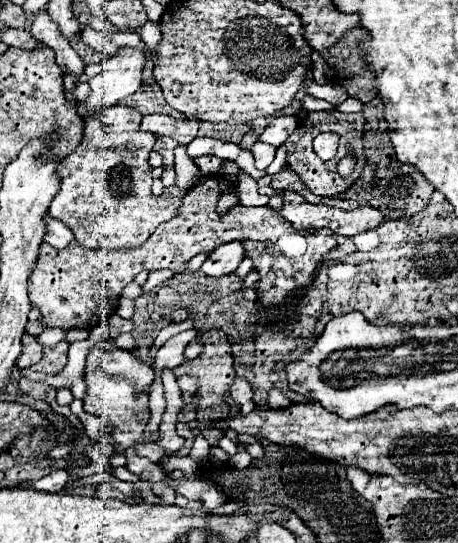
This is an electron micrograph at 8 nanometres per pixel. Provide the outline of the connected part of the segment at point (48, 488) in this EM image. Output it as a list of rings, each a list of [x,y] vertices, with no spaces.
[[[58,469],[37,481],[22,482],[21,484],[19,484],[19,487],[23,489],[32,487],[39,491],[56,493],[63,489],[67,480],[67,471],[63,469]]]

